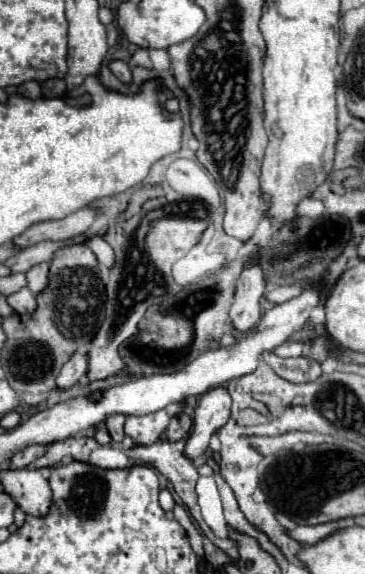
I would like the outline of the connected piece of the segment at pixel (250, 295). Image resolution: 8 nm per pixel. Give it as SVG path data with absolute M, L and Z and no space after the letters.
M249 263L237 285L235 303L231 307L231 325L239 333L251 331L261 319L261 295L265 293L265 277L259 263Z

